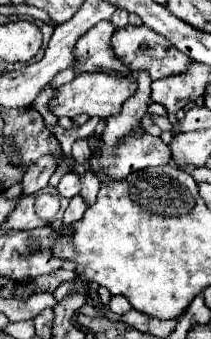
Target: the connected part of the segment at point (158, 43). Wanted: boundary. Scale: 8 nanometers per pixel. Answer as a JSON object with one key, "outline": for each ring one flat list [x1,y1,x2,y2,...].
{"outline":[[125,26,125,28,117,28,111,36,111,48,115,52,115,56,131,70,131,72,139,72,139,70,147,70,151,80,159,80,171,74,181,74,187,70,187,64,191,62,189,56,185,56,183,52,179,52,177,48,173,48,173,44,169,44,169,40,165,40,161,34,153,32,151,28,145,26]]}

